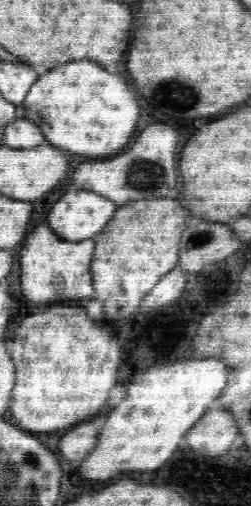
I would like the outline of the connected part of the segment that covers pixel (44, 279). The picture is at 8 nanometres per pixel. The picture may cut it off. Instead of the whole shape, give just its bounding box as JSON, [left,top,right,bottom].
[19,224,95,302]

